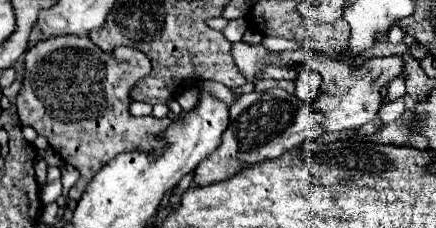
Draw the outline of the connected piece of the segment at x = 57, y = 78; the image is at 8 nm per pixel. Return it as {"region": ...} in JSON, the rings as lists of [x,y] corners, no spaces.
{"region":[[[88,36],[46,38],[34,44],[26,52],[26,72],[24,72],[22,90],[18,92],[16,98],[16,110],[24,126],[32,126],[38,134],[46,136],[50,140],[50,146],[58,152],[58,156],[80,172],[80,178],[68,192],[70,200],[78,202],[86,184],[92,180],[94,172],[102,168],[108,160],[118,156],[120,152],[128,152],[128,150],[150,152],[164,146],[160,134],[172,122],[170,118],[152,118],[152,116],[134,118],[128,114],[128,104],[130,104],[128,94],[132,86],[146,74],[150,74],[150,60],[146,58],[146,54],[130,46],[118,46],[114,52],[106,54]]]}

